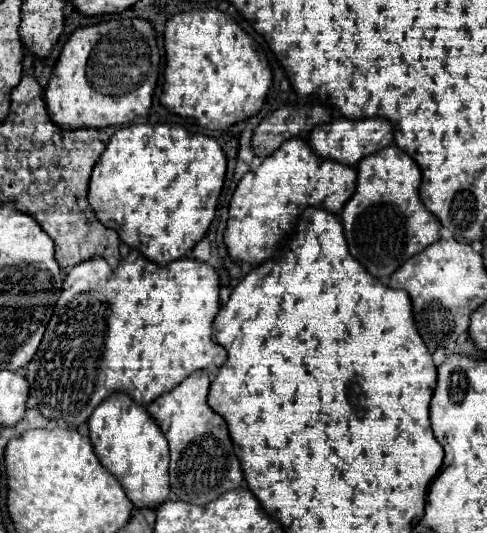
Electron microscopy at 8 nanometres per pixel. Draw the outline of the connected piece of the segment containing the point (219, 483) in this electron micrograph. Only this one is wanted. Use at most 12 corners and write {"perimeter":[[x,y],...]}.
{"perimeter":[[200,369],[146,405],[170,489],[196,505],[244,481]]}

